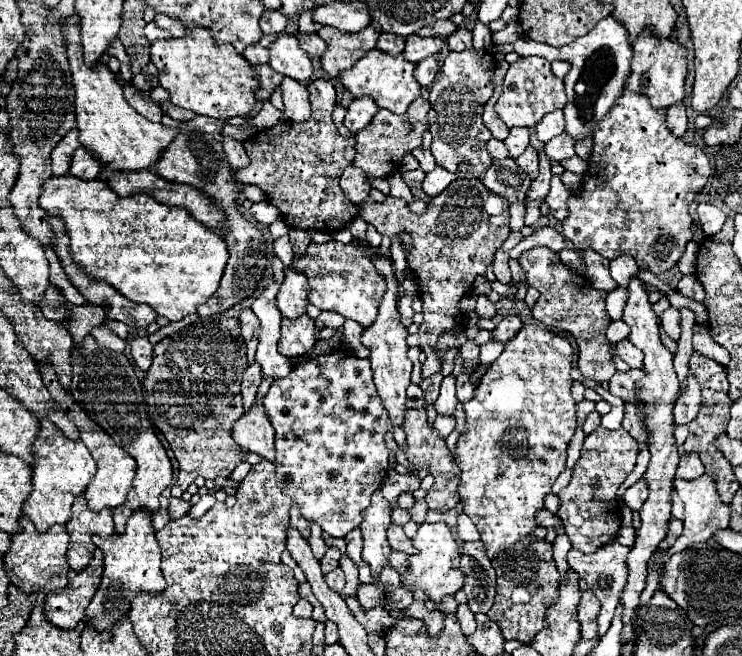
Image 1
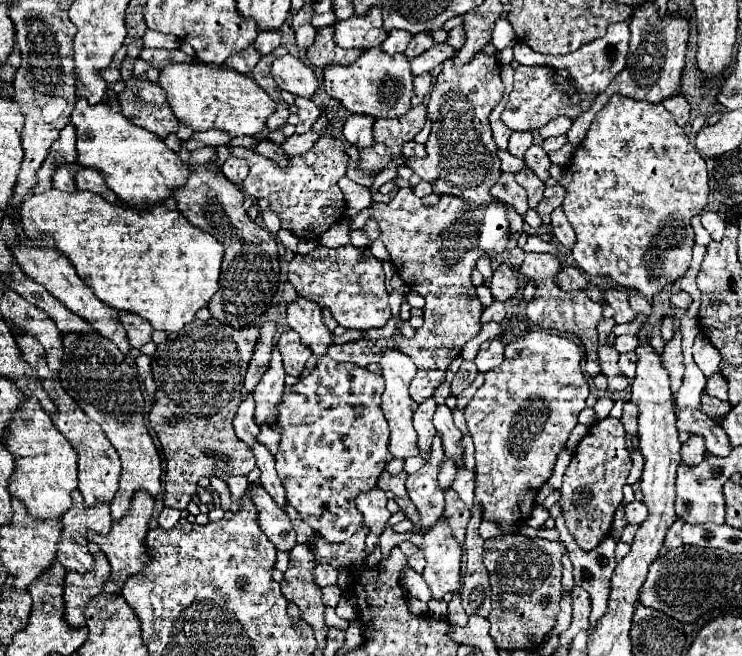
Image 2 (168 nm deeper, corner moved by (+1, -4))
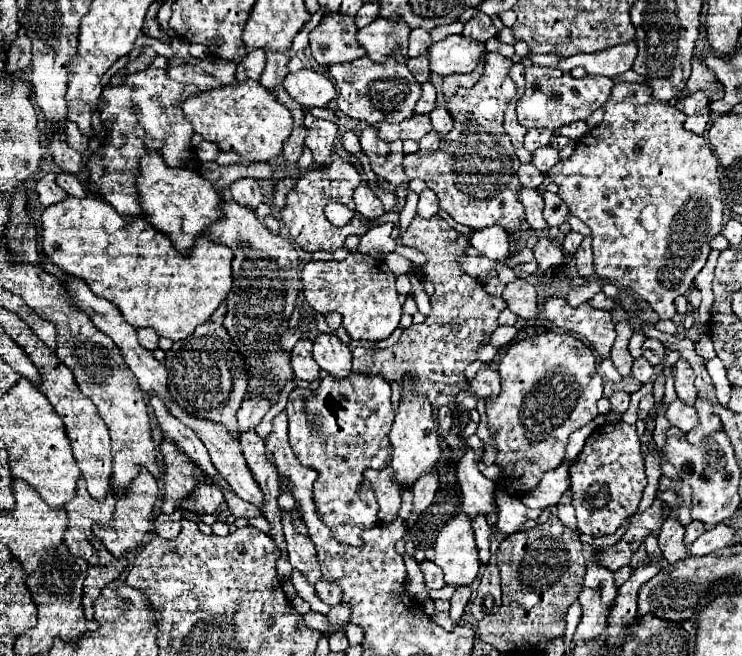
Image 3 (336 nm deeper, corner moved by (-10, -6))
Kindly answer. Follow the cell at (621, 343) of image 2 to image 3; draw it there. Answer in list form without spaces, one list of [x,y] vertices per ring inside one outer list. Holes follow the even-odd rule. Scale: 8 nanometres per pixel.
[[[647,338],[647,340],[643,342],[641,352],[643,352],[643,356],[645,356],[653,366],[663,364],[663,360],[665,360],[665,346],[663,346],[659,340],[649,340],[649,338]]]

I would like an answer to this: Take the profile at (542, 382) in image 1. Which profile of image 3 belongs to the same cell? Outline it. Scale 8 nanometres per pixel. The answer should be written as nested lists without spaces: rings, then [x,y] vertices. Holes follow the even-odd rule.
[[[545,332],[531,340],[511,344],[499,364],[499,374],[501,392],[497,398],[491,398],[491,402],[485,402],[487,426],[497,448],[495,464],[501,468],[501,476],[497,482],[507,494],[523,496],[537,488],[545,472],[557,468],[563,462],[569,436],[595,418],[597,400],[603,394],[603,378],[597,374],[591,348],[583,340],[565,332]]]

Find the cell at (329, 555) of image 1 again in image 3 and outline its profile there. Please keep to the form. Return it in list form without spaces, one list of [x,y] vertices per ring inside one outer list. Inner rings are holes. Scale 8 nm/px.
[[[319,580],[319,582],[315,584],[315,590],[317,590],[319,598],[321,598],[325,604],[329,604],[329,606],[339,604],[339,602],[341,602],[341,598],[343,598],[343,592],[339,590],[339,586],[335,586],[335,582]]]

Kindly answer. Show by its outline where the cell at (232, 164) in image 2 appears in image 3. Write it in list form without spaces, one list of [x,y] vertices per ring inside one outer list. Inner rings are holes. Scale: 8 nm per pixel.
[[[239,178],[229,188],[233,194],[233,200],[243,206],[249,206],[251,210],[255,210],[263,202],[263,194],[255,178]]]

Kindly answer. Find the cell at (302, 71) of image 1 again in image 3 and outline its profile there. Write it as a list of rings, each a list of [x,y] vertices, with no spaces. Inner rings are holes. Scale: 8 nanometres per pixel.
[[[307,68],[299,72],[289,72],[283,80],[283,86],[289,96],[303,106],[327,106],[335,96],[331,80]]]

